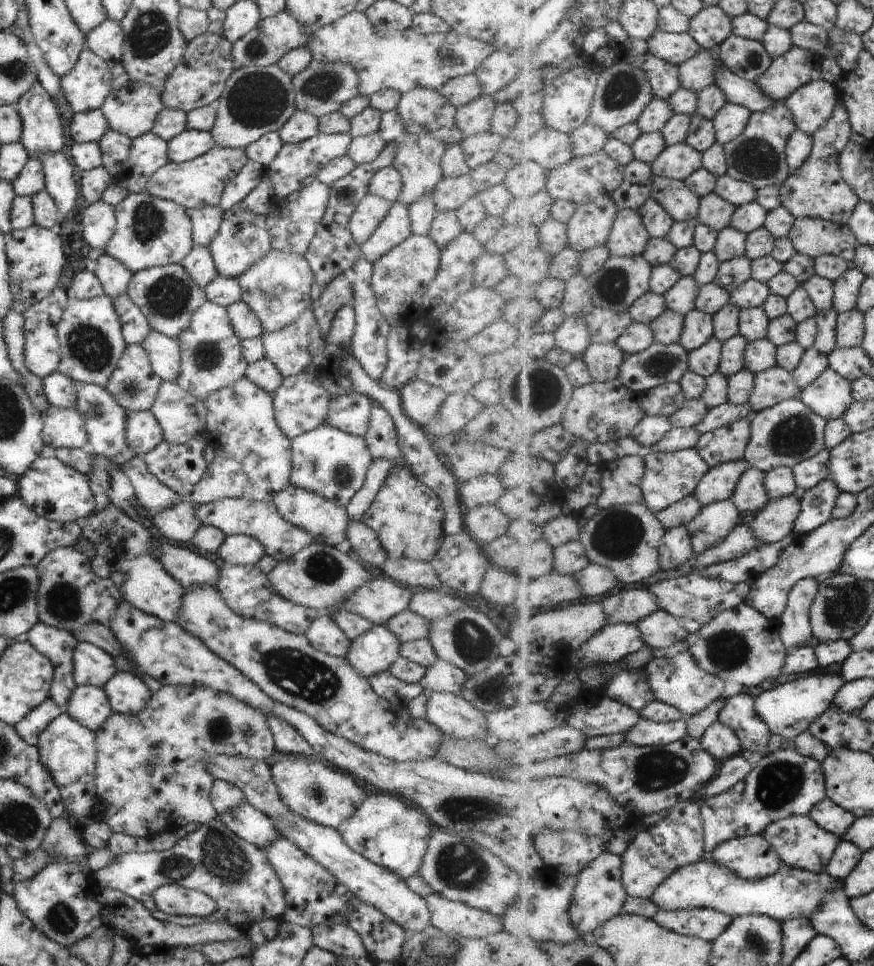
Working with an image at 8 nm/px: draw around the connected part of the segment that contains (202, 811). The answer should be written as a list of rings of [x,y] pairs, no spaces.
[[[162,685],[154,692],[152,698],[148,701],[146,708],[135,714],[133,720],[128,717],[116,713],[112,713],[103,723],[102,726],[95,730],[96,746],[97,746],[97,768],[95,770],[95,791],[98,804],[96,805],[96,815],[106,821],[114,833],[122,833],[125,835],[132,835],[133,837],[147,838],[162,834],[163,832],[170,832],[173,828],[180,828],[181,826],[194,824],[204,824],[218,819],[219,813],[210,802],[209,796],[216,780],[206,769],[205,764],[210,757],[214,755],[234,755],[244,757],[247,759],[256,759],[264,761],[265,758],[272,756],[275,751],[275,742],[272,731],[268,726],[265,716],[257,710],[251,709],[249,706],[243,704],[234,697],[227,694],[215,693],[213,690],[206,687],[184,686],[184,685]]]

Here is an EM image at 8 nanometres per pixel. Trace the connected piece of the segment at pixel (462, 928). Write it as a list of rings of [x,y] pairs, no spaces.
[[[434,892],[426,895],[425,901],[431,914],[432,926],[446,936],[456,933],[464,940],[483,939],[504,930],[501,918],[488,911],[446,900]]]

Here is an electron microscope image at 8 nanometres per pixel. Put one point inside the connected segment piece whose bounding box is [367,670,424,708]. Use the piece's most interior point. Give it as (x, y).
(385, 684)

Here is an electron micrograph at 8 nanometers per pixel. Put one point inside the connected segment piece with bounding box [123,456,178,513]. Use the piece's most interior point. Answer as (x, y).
(151, 494)

